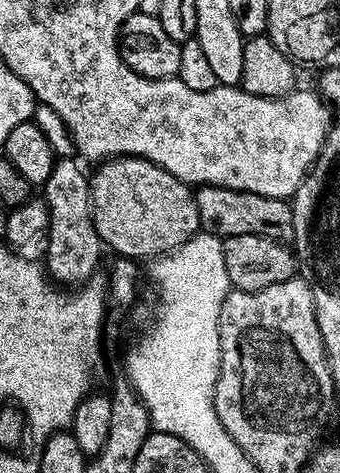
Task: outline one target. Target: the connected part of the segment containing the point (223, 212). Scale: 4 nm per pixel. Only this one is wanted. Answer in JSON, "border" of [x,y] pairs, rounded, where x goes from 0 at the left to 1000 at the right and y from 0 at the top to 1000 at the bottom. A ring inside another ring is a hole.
{"border":[[[594,391],[576,402],[579,436],[585,438],[585,463],[591,484],[600,490],[653,505],[691,497],[774,497],[785,505],[809,505],[829,514],[859,512],[862,505],[862,436],[847,423],[824,416],[788,416],[785,412],[750,412],[738,404],[691,404],[668,395],[632,395],[629,391]]]}

